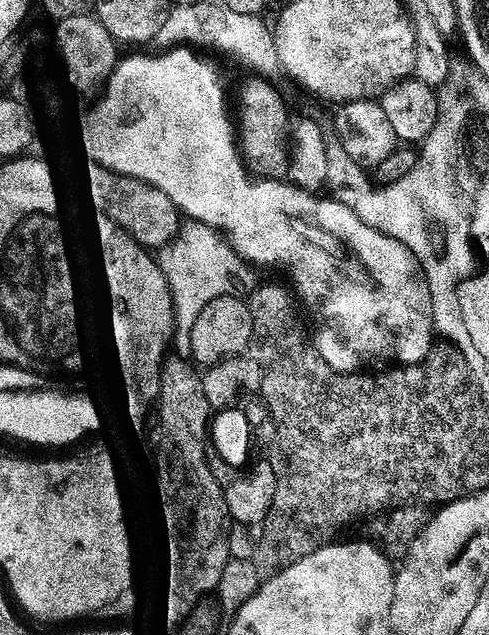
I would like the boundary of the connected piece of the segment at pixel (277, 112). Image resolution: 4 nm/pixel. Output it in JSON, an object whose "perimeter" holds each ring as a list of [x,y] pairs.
{"perimeter":[[[251,75],[251,76],[255,77],[249,78],[248,81],[245,82],[244,85],[241,86],[239,89],[239,121],[237,117],[237,137],[238,140],[241,142],[241,157],[242,160],[245,162],[246,168],[250,170],[252,174],[258,175],[260,178],[263,179],[283,179],[288,176],[288,169],[290,167],[292,158],[292,154],[289,152],[289,149],[287,153],[287,139],[289,143],[289,134],[292,132],[293,129],[293,118],[291,119],[290,115],[287,114],[287,101],[285,98],[282,97],[281,94],[278,93],[277,90],[275,90],[275,85],[273,82],[266,81],[265,78],[261,77],[263,75]]]}

